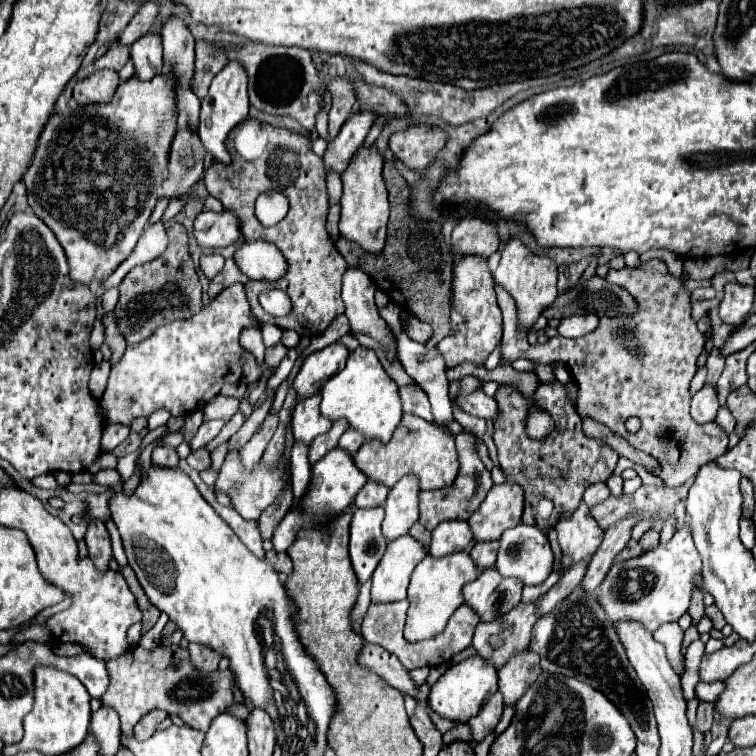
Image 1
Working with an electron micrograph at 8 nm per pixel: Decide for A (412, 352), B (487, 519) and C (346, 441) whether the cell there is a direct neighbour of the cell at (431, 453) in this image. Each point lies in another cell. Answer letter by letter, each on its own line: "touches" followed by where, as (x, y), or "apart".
A: touches (440, 425)
B: apart
C: touches (359, 447)

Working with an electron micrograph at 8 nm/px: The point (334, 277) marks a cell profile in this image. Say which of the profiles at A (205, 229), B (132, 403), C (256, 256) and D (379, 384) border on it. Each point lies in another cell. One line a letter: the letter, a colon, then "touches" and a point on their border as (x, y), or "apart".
A: touches (235, 216)
B: touches (250, 306)
C: touches (278, 249)
D: apart

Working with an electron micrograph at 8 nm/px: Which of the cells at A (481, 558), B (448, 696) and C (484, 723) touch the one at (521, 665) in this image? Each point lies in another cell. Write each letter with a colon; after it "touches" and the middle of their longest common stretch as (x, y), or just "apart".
A: apart
B: touches (497, 680)
C: touches (502, 697)

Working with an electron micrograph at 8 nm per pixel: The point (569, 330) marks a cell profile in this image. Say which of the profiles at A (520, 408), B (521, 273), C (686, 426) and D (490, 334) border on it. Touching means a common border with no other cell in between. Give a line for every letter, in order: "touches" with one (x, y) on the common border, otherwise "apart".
A: apart
B: apart
C: touches (583, 335)
D: apart

